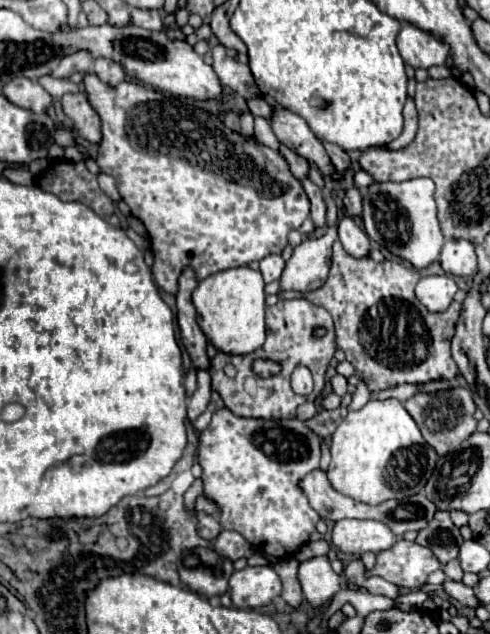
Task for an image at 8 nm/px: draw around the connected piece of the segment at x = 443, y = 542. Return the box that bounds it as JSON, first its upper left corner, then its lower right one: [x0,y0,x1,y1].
[415,512,463,564]

